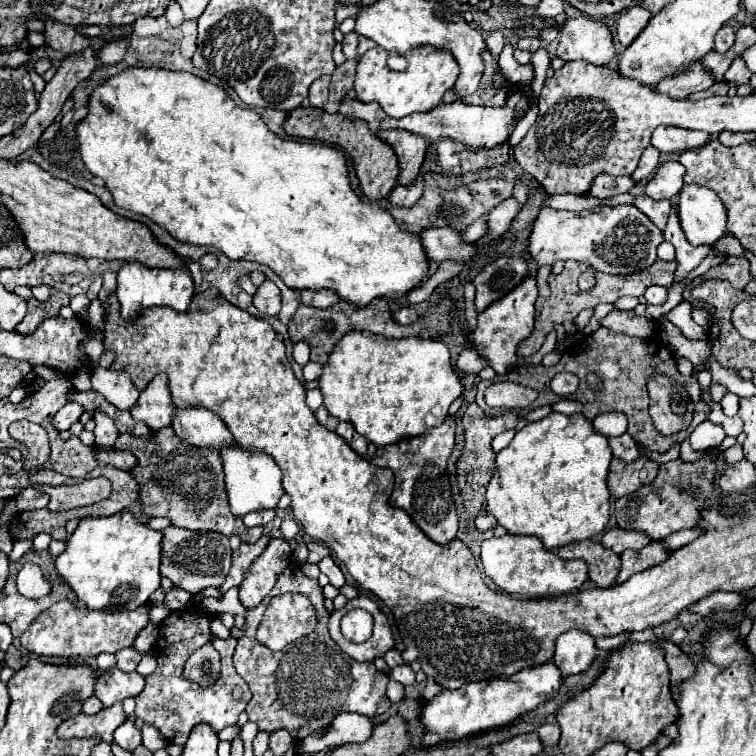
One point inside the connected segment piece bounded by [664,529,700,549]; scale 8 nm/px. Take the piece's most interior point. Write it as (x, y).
(681, 538)

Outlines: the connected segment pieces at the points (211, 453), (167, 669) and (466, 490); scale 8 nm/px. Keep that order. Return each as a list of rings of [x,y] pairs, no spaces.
[[[172,427],[150,431],[150,437],[120,433],[114,449],[128,451],[136,457],[136,467],[130,473],[140,485],[138,503],[146,517],[166,517],[172,525],[192,531],[218,531],[226,537],[238,535],[244,543],[256,543],[260,539],[262,527],[248,529],[242,523],[242,517],[230,513],[222,461],[216,449],[194,447],[182,441]]]
[[[216,639],[214,647],[222,657],[222,677],[216,681],[216,685],[200,687],[198,683],[182,677],[182,641],[178,641],[160,651],[156,671],[146,677],[146,687],[136,697],[136,717],[142,719],[146,725],[156,727],[170,743],[186,743],[190,729],[198,723],[208,723],[216,733],[228,725],[236,725],[238,715],[246,709],[250,701],[250,689],[242,681],[242,677],[238,677],[232,665],[236,639]]]
[[[470,403],[464,411],[462,417],[462,425],[464,425],[464,449],[456,461],[456,483],[460,489],[460,495],[464,499],[464,511],[468,513],[468,517],[476,517],[484,511],[486,505],[486,485],[490,483],[494,471],[496,471],[496,453],[492,451],[492,439],[506,429],[512,429],[516,425],[518,417],[514,413],[506,413],[500,417],[484,417],[484,411],[476,405]]]

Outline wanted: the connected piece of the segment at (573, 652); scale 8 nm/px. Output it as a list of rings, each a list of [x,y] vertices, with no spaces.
[[[566,631],[556,641],[554,663],[562,671],[562,675],[582,673],[596,659],[596,641],[584,631]]]

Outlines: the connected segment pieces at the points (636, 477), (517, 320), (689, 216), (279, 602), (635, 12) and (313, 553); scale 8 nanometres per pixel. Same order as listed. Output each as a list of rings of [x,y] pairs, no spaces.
[[[640,455],[638,461],[618,461],[618,457],[612,459],[610,463],[610,473],[608,473],[608,487],[610,487],[610,495],[614,499],[624,497],[628,493],[632,493],[634,489],[654,481],[656,473],[658,473],[660,463],[648,459],[646,455]]]
[[[528,275],[526,279],[522,279],[518,283],[518,287],[514,287],[502,299],[490,303],[488,309],[484,309],[478,315],[478,327],[472,333],[472,337],[468,339],[468,343],[474,343],[476,351],[480,355],[484,355],[490,361],[490,367],[500,375],[504,375],[516,367],[516,345],[524,337],[528,337],[532,327],[534,327],[534,301],[536,301],[536,297],[538,297],[536,279],[534,279],[534,275]]]
[[[684,185],[678,193],[678,217],[692,245],[712,245],[726,235],[726,209],[714,191],[702,185]]]
[[[284,593],[270,601],[257,633],[257,640],[270,649],[284,649],[288,643],[312,633],[316,613],[310,601],[300,593]]]
[[[634,5],[630,9],[626,9],[618,23],[616,23],[616,37],[618,41],[628,47],[632,43],[632,39],[646,27],[646,21],[650,19],[650,13],[646,9],[642,9],[640,5]]]
[[[310,541],[308,543],[308,561],[310,563],[318,563],[322,557],[326,557],[330,553],[330,549],[324,545],[324,543],[318,543],[318,541]]]

